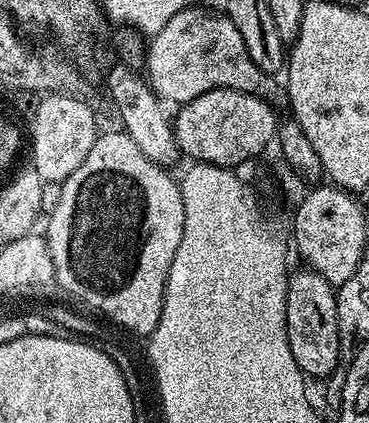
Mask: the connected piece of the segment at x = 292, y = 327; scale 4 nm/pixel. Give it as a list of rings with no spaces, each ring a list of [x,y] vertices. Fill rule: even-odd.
[[[308,269],[294,270],[287,281],[287,339],[291,355],[302,374],[326,378],[340,364],[342,347],[338,332],[334,284]]]

